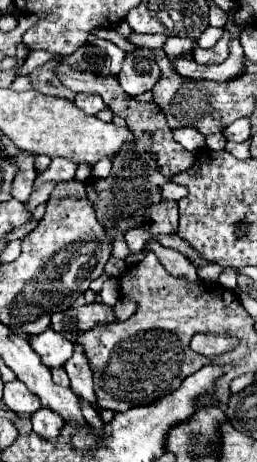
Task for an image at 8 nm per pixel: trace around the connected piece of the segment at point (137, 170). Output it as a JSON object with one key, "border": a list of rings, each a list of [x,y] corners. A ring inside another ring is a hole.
{"border":[[[59,62],[55,66],[55,74],[73,92],[99,94],[109,106],[109,110],[113,114],[119,114],[127,122],[127,128],[135,136],[133,144],[121,150],[121,154],[117,154],[117,158],[113,160],[109,178],[93,178],[87,182],[87,198],[93,202],[99,222],[105,226],[119,228],[123,232],[141,226],[153,234],[175,234],[179,220],[177,202],[165,202],[161,198],[161,186],[169,182],[173,174],[189,170],[189,166],[195,162],[195,156],[173,140],[163,110],[155,102],[143,104],[133,100],[121,90],[121,84],[115,76],[97,76],[93,72],[81,72],[67,66],[65,62]],[[147,132],[151,132],[153,138],[147,138]]]}

